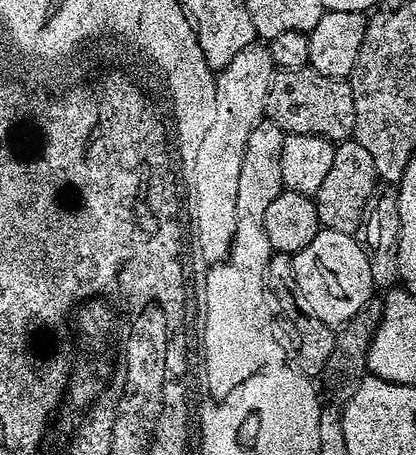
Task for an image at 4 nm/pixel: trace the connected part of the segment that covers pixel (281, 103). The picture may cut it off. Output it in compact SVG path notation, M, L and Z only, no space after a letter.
M311 67L277 72L271 83L265 114L285 134L322 136L340 143L356 132L357 108L351 84L345 78L323 76Z

